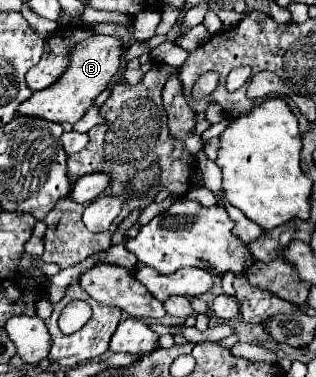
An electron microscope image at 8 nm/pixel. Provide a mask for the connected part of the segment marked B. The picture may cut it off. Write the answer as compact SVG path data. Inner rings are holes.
M91 37L81 41L71 57L69 69L63 73L63 77L51 85L49 89L43 91L35 91L27 101L23 101L17 109L17 115L23 117L39 117L45 121L55 121L55 123L75 123L79 121L79 117L83 117L91 105L95 103L97 95L115 81L115 75L119 73L121 67L121 55L123 55L123 47L121 41L117 37Z

